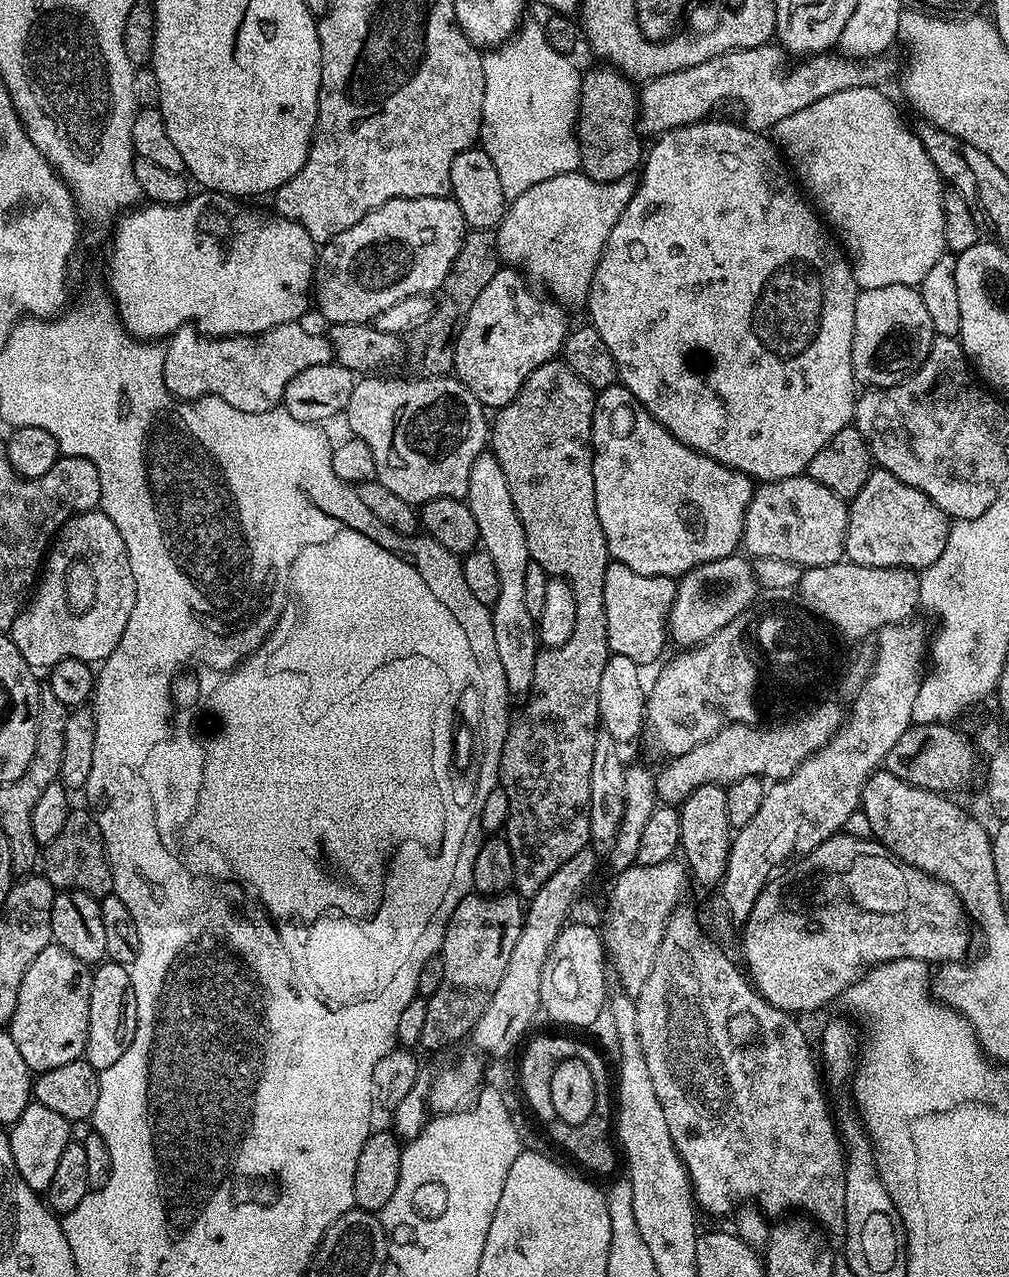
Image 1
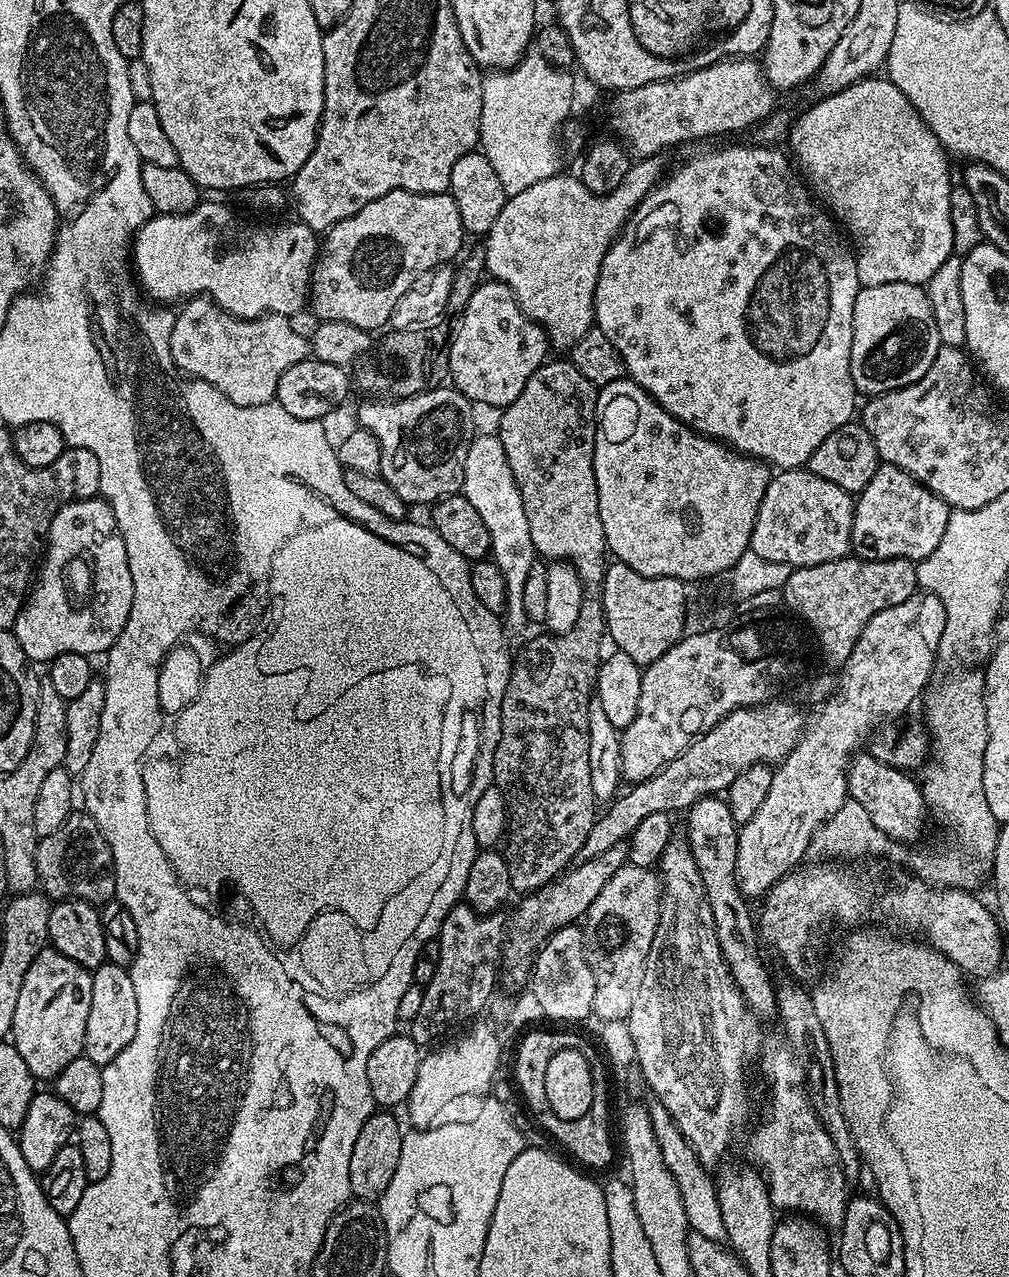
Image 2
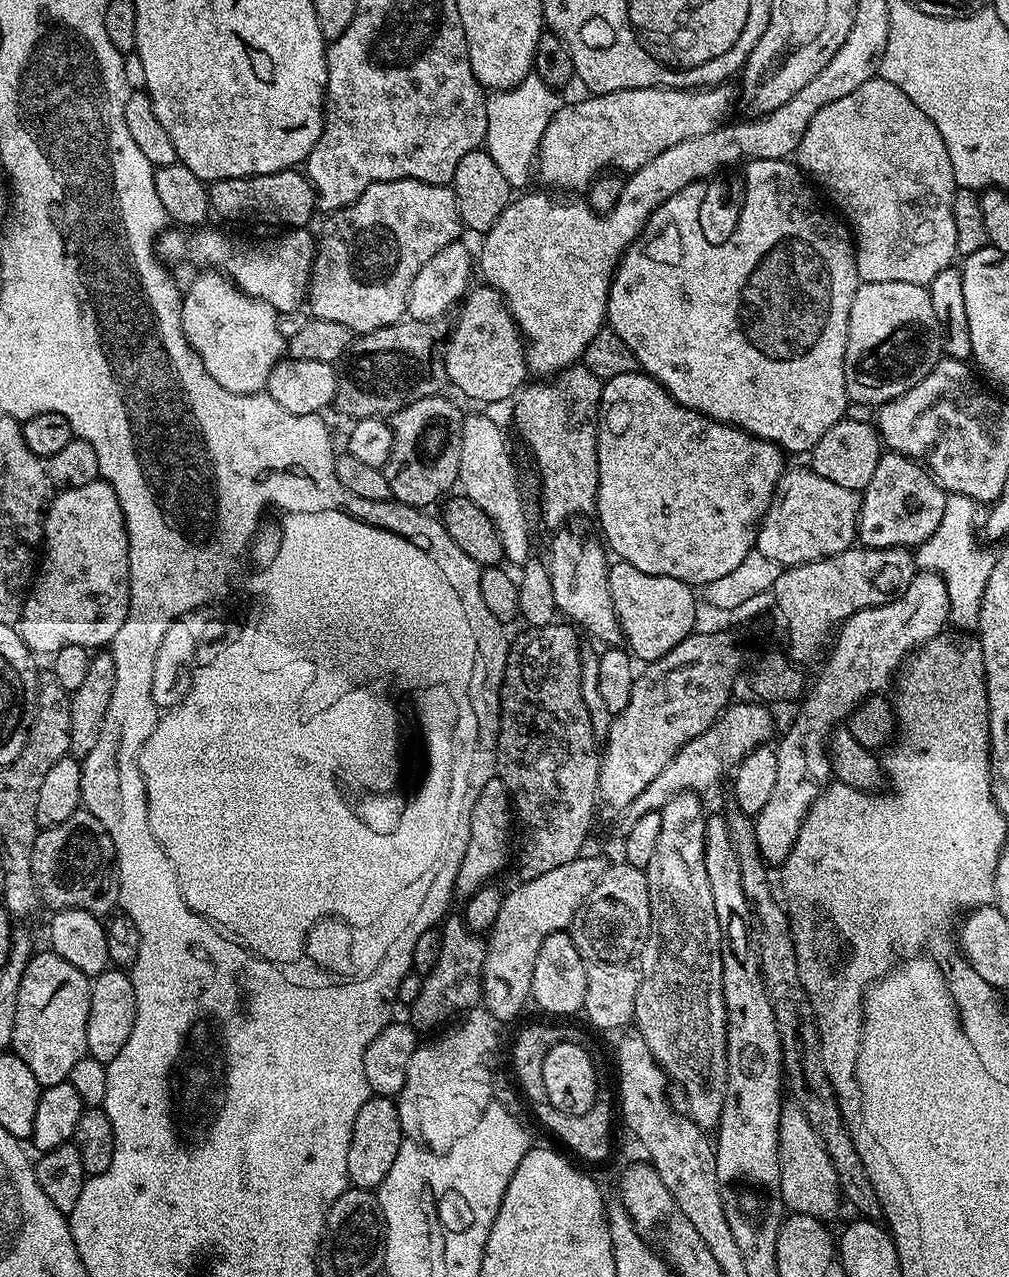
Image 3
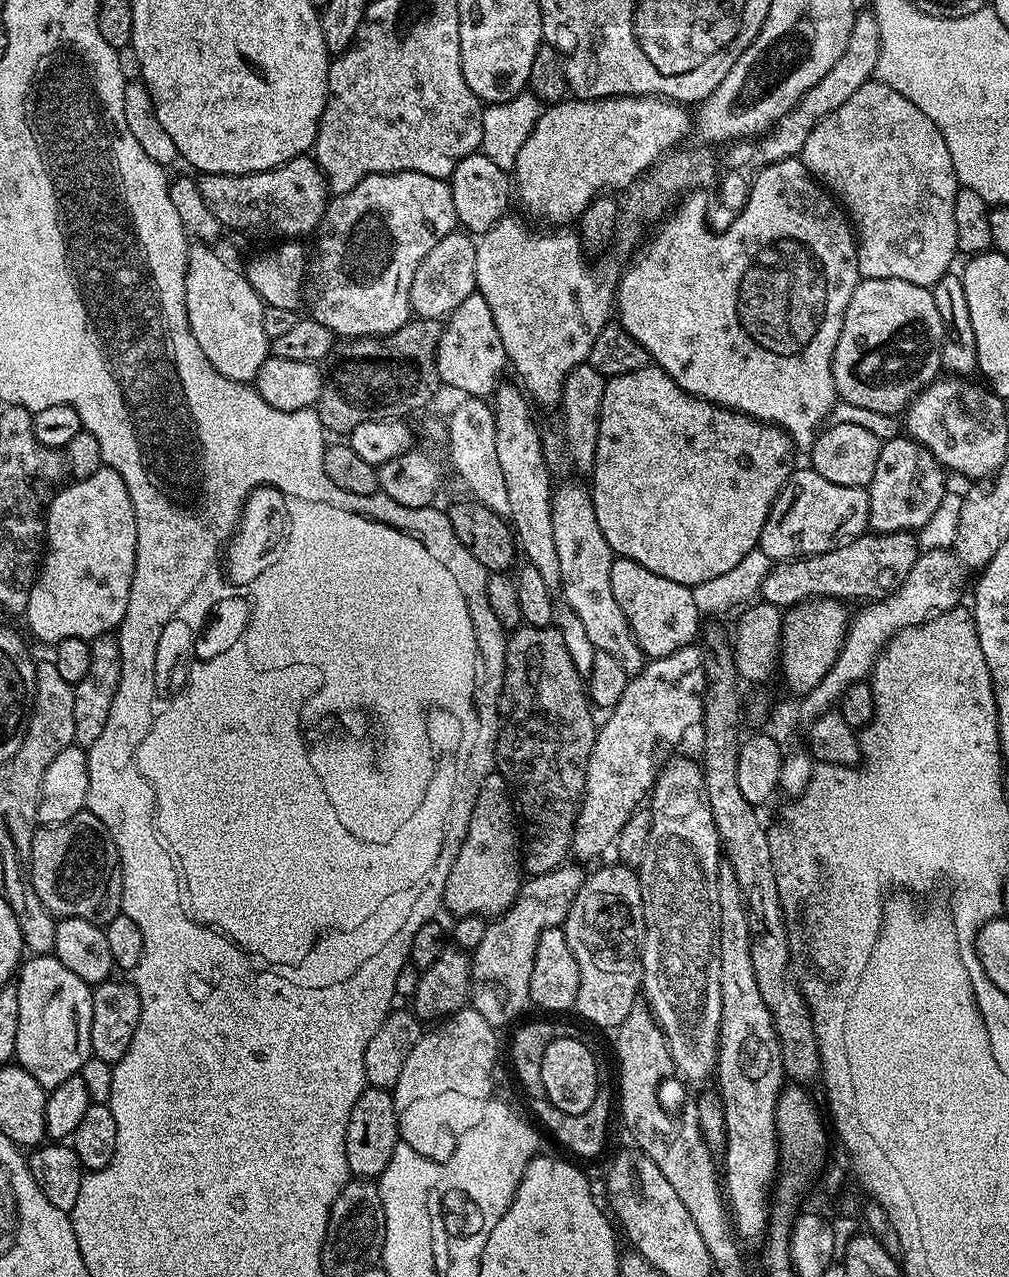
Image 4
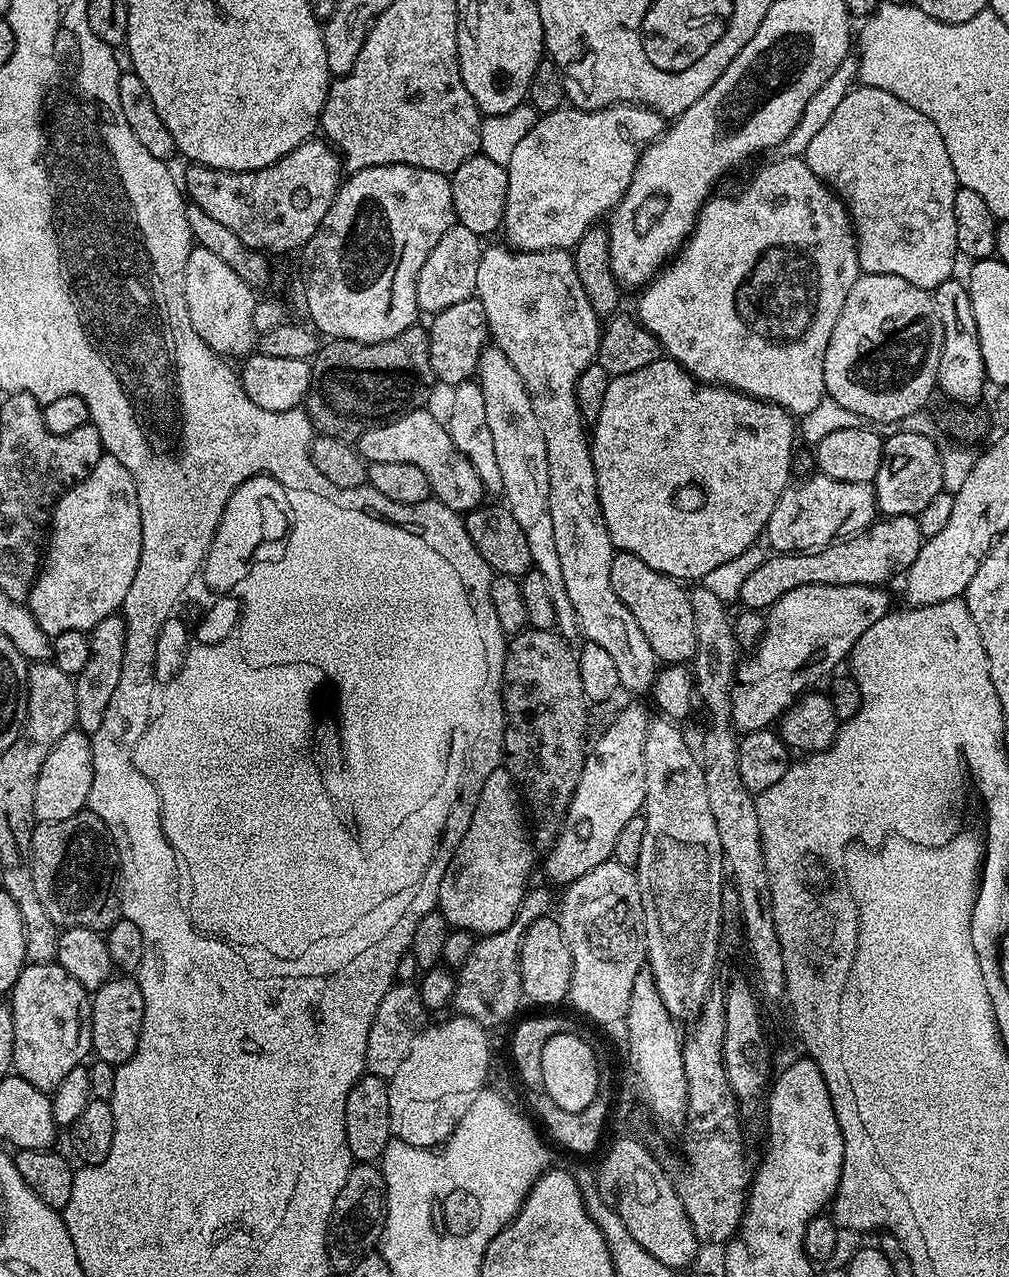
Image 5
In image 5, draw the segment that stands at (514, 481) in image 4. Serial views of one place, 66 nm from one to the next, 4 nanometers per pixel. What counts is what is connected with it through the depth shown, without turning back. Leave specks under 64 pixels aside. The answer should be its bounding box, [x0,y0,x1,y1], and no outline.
[476,346,577,636]

